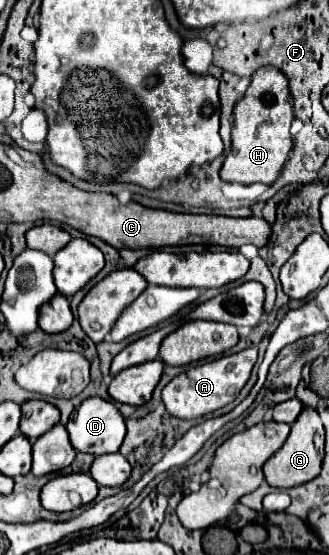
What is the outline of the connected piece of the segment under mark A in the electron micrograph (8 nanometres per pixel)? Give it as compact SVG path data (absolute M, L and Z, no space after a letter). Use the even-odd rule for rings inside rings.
M246 348L242 352L236 352L182 372L172 382L168 382L166 388L162 390L162 402L168 414L180 420L194 420L230 404L240 394L242 386L248 382L250 372L256 364L256 356L258 356L258 348Z

